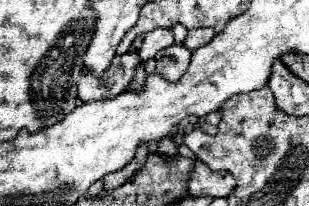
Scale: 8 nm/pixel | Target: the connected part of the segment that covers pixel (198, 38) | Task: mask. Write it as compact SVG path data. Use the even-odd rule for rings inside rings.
M192 28L192 30L188 30L188 36L184 40L184 46L190 52L194 52L196 48L204 46L206 42L210 42L214 36L216 36L216 32L212 28Z

